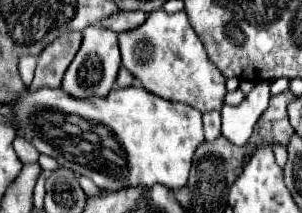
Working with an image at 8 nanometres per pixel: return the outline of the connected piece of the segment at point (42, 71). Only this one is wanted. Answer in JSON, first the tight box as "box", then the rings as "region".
{"box":[31,33,81,89],"region":[[[81,33],[61,35],[57,41],[49,43],[49,47],[45,47],[45,51],[41,51],[41,55],[37,57],[37,67],[35,67],[31,89],[59,87],[79,45],[81,45]]]}

